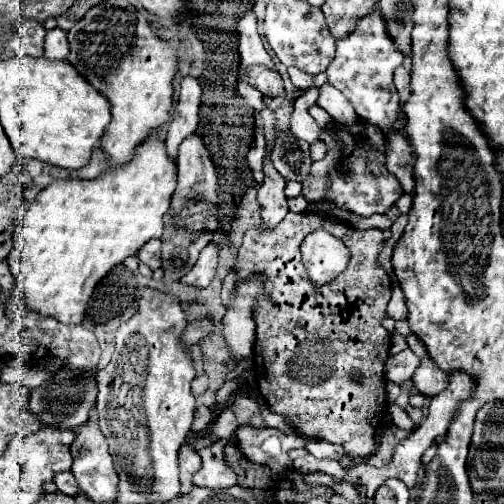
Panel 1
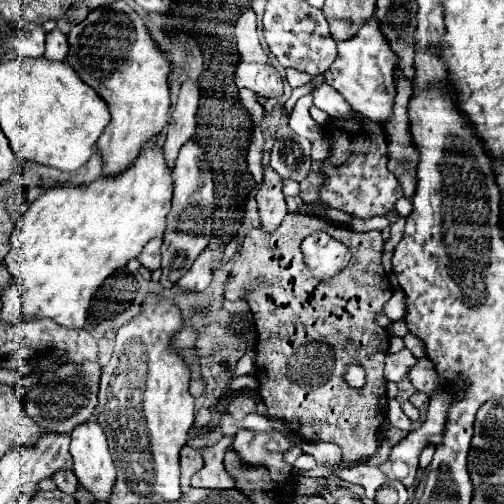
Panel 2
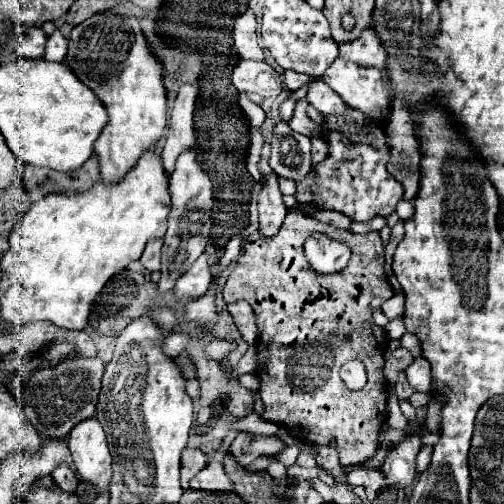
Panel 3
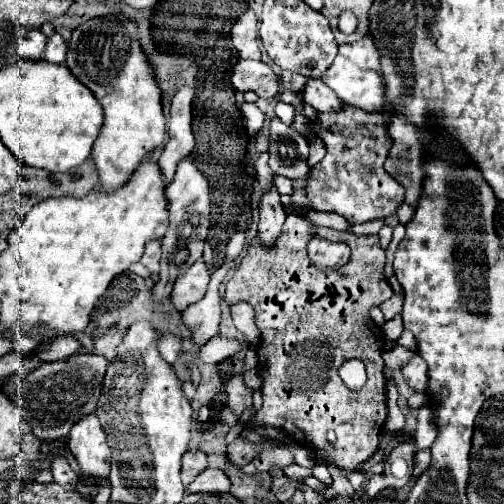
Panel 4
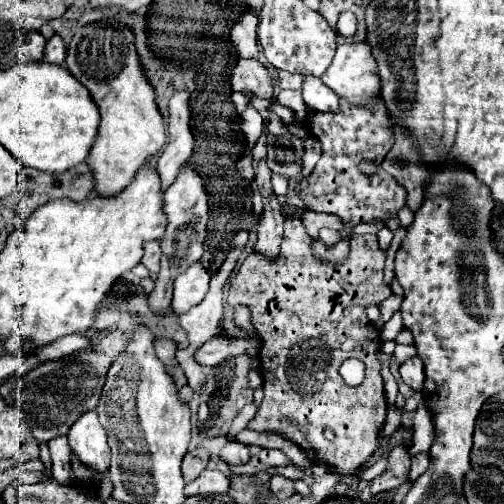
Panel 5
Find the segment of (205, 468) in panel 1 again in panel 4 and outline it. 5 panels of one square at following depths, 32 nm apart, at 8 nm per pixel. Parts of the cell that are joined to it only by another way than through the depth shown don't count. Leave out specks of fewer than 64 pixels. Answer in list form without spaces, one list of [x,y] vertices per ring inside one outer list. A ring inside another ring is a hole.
[[[210,466],[206,470],[202,470],[188,486],[186,486],[186,492],[210,492],[210,494],[224,494],[230,490],[230,480],[228,476],[216,468],[216,466]]]

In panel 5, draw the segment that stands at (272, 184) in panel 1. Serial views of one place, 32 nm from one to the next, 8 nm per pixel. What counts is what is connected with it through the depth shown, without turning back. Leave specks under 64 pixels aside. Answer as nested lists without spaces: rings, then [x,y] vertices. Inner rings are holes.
[[[272,194],[266,202],[264,202],[264,210],[258,222],[258,242],[256,242],[256,250],[266,254],[266,256],[276,256],[278,254],[278,246],[280,246],[280,236],[282,236],[282,224],[284,224],[284,214],[282,214],[282,206],[278,202],[278,196]]]

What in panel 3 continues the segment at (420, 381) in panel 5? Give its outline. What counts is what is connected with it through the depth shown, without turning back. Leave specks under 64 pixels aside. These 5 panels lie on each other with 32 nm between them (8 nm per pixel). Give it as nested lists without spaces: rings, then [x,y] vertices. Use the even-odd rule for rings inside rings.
[[[414,358],[414,362],[406,368],[404,374],[416,392],[432,394],[434,378],[432,378],[432,370],[430,370],[430,364],[426,358]]]

